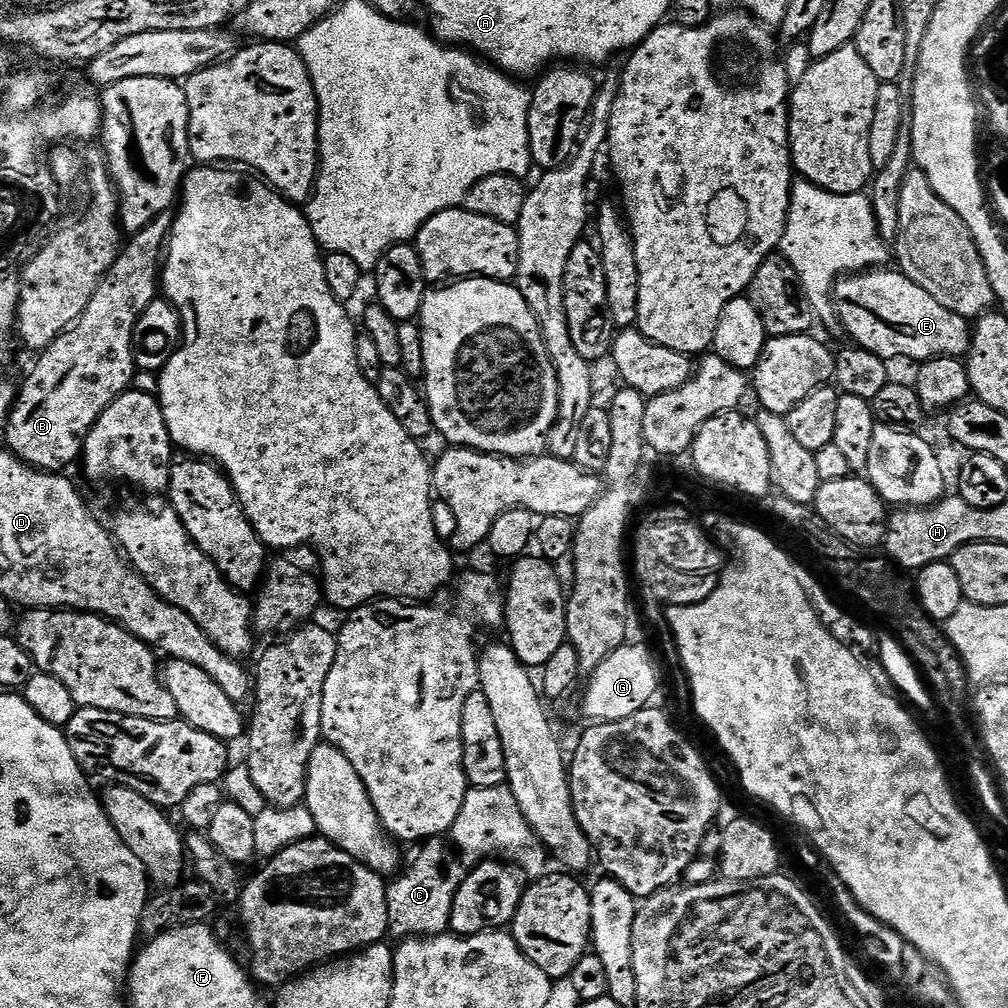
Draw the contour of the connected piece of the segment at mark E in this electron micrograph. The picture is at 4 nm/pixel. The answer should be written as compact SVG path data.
M865 270L859 274L849 274L836 281L836 286L832 289L832 299L836 306L836 319L839 327L841 329L844 327L845 330L856 339L853 341L855 341L859 347L870 350L889 362L895 362L899 356L904 360L916 360L915 362L934 360L938 356L955 356L957 358L967 357L968 353L972 350L972 333L974 331L969 317L954 314L954 310L946 310L946 306L942 306L942 302L938 302L938 298L930 298L930 294L926 294L926 290L922 290L922 286L918 286L909 276L905 276L903 272L899 270L893 270L893 272L884 271L888 270Z

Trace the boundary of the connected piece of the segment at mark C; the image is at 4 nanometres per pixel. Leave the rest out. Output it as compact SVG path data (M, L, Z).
M447 839L426 840L417 848L420 849L409 860L407 857L402 871L388 884L388 930L396 942L445 935L450 929L454 898L466 875L465 861L453 851Z

